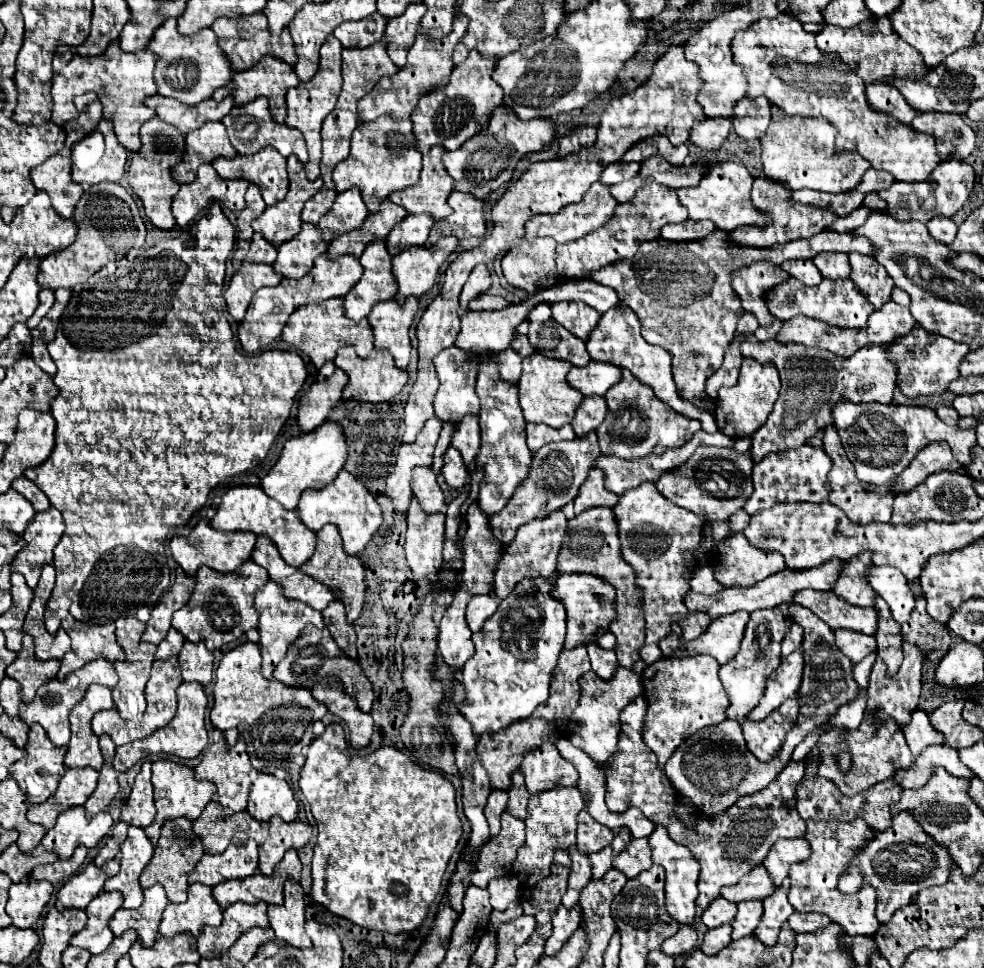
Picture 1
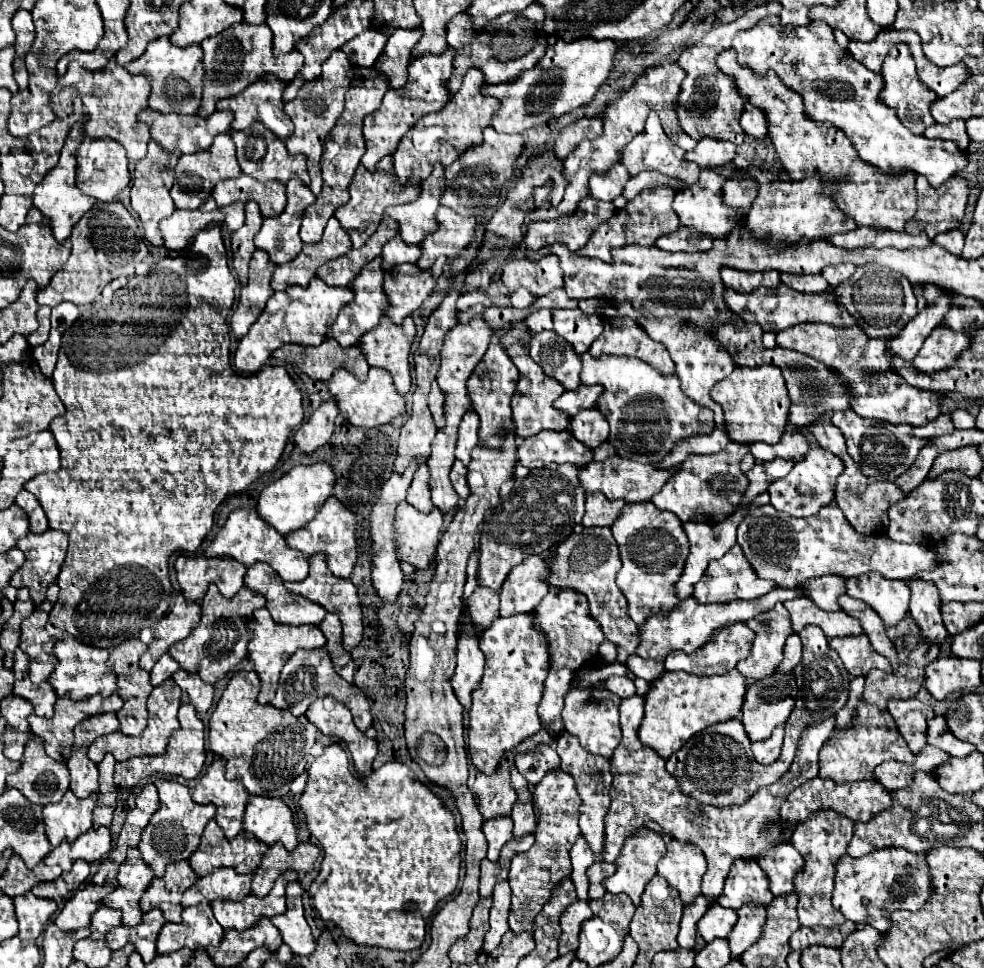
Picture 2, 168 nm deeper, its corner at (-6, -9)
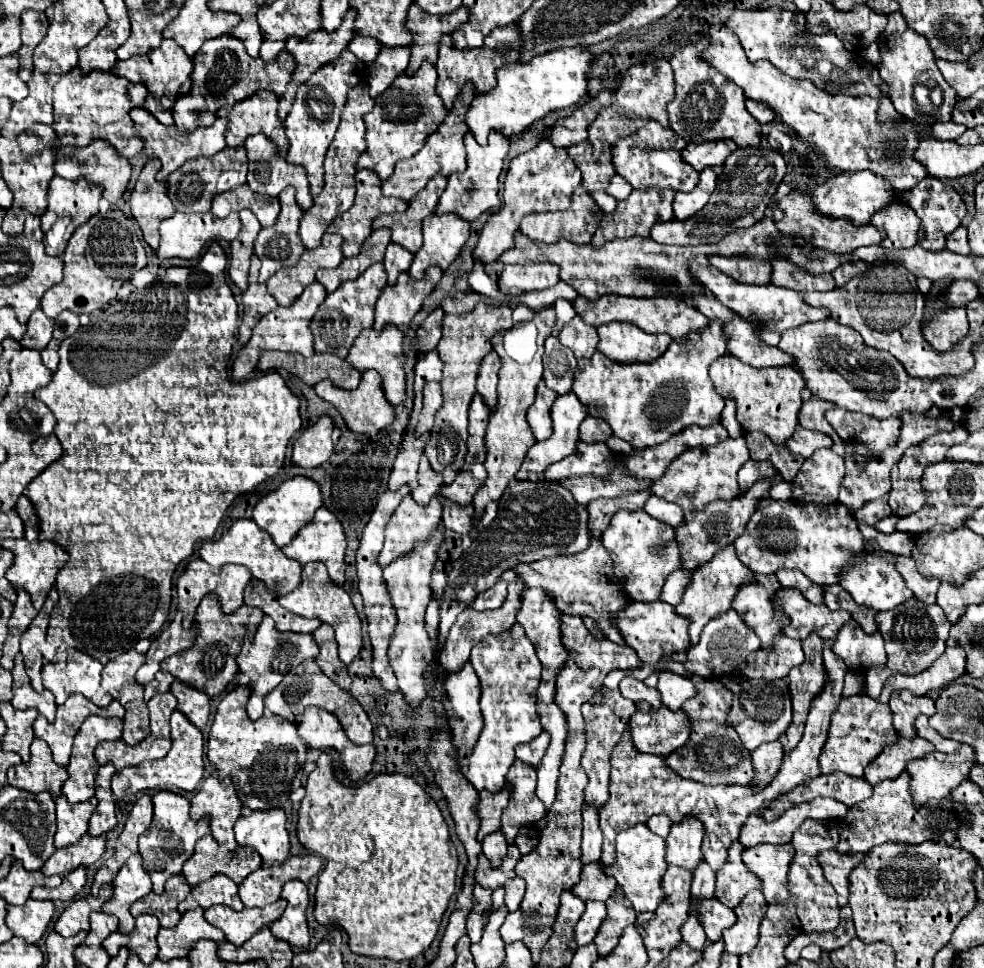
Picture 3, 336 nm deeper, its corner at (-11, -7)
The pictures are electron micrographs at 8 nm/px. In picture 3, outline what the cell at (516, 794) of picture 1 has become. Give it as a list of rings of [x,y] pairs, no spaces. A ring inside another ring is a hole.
[[[515,760],[509,768],[507,782],[513,784],[513,796],[509,800],[509,806],[503,810],[501,830],[505,834],[505,840],[511,844],[517,838],[517,832],[541,820],[541,816],[545,814],[545,806],[535,796],[537,770],[533,766]]]

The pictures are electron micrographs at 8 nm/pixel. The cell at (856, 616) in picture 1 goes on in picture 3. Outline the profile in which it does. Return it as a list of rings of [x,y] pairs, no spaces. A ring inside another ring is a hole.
[[[783,588],[777,598],[777,606],[791,616],[791,624],[785,628],[785,636],[795,640],[805,640],[811,632],[815,632],[823,640],[833,642],[839,628],[851,620],[849,612],[833,612],[823,604],[811,604],[801,592],[795,592],[793,588]]]

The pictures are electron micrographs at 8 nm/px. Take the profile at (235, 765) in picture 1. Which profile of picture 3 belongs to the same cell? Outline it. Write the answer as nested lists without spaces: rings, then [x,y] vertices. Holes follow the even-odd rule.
[[[207,776],[191,800],[191,818],[199,820],[203,816],[211,818],[213,838],[229,850],[237,850],[237,840],[233,826],[243,812],[239,804],[239,794],[227,778]]]

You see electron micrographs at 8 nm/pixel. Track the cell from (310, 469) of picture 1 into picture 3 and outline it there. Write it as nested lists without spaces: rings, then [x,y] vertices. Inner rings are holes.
[[[293,476],[289,480],[285,480],[275,492],[269,492],[267,496],[263,496],[257,506],[253,508],[253,520],[257,522],[257,526],[261,526],[263,530],[267,530],[275,544],[279,548],[283,548],[285,544],[289,544],[299,528],[303,528],[303,524],[309,524],[311,518],[315,516],[315,512],[323,506],[323,498],[321,498],[321,486],[307,478],[307,476]]]

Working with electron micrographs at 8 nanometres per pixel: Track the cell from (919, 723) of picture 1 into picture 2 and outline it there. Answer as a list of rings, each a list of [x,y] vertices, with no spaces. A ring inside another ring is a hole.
[[[890,698],[888,712],[892,714],[908,748],[914,754],[918,754],[918,750],[922,750],[922,746],[926,744],[926,720],[934,716],[934,710],[928,704],[920,702],[918,698],[910,700]]]

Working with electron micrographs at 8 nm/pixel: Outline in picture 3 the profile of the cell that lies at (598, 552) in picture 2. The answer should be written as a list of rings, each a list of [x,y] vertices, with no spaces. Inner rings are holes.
[[[591,536],[589,548],[575,556],[543,558],[537,562],[519,564],[515,570],[525,580],[527,586],[543,588],[553,598],[555,606],[563,614],[573,614],[573,616],[581,616],[581,618],[589,616],[591,620],[595,620],[599,624],[599,628],[607,640],[625,644],[623,636],[619,636],[619,630],[615,628],[615,612],[619,612],[619,608],[625,608],[629,604],[629,600],[623,598],[623,590],[615,580],[613,568],[615,568],[615,560],[613,560],[611,552],[607,552],[607,548],[603,548],[601,538]]]

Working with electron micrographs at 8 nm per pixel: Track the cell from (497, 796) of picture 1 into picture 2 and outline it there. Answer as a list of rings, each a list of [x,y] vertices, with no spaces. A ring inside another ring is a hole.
[[[506,816],[506,818],[494,818],[494,822],[484,822],[482,830],[484,830],[484,836],[488,840],[486,858],[496,862],[498,856],[500,856],[502,846],[512,838],[512,834],[510,834],[510,818]]]

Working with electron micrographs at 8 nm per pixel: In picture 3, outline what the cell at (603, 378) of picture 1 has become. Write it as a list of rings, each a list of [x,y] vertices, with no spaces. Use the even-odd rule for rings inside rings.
[[[569,392],[567,396],[559,396],[553,402],[551,418],[553,418],[553,436],[535,442],[533,448],[527,452],[527,460],[523,462],[523,468],[517,478],[527,478],[525,474],[529,470],[537,472],[539,478],[543,478],[543,472],[549,464],[563,460],[571,452],[575,452],[575,442],[579,440],[579,424],[587,416],[587,406],[579,404],[579,398]]]

